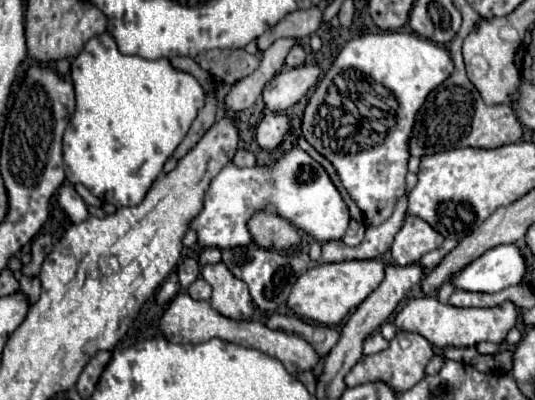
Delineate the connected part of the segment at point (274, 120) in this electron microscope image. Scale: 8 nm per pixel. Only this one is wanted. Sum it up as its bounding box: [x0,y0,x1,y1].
[257,114,291,150]

